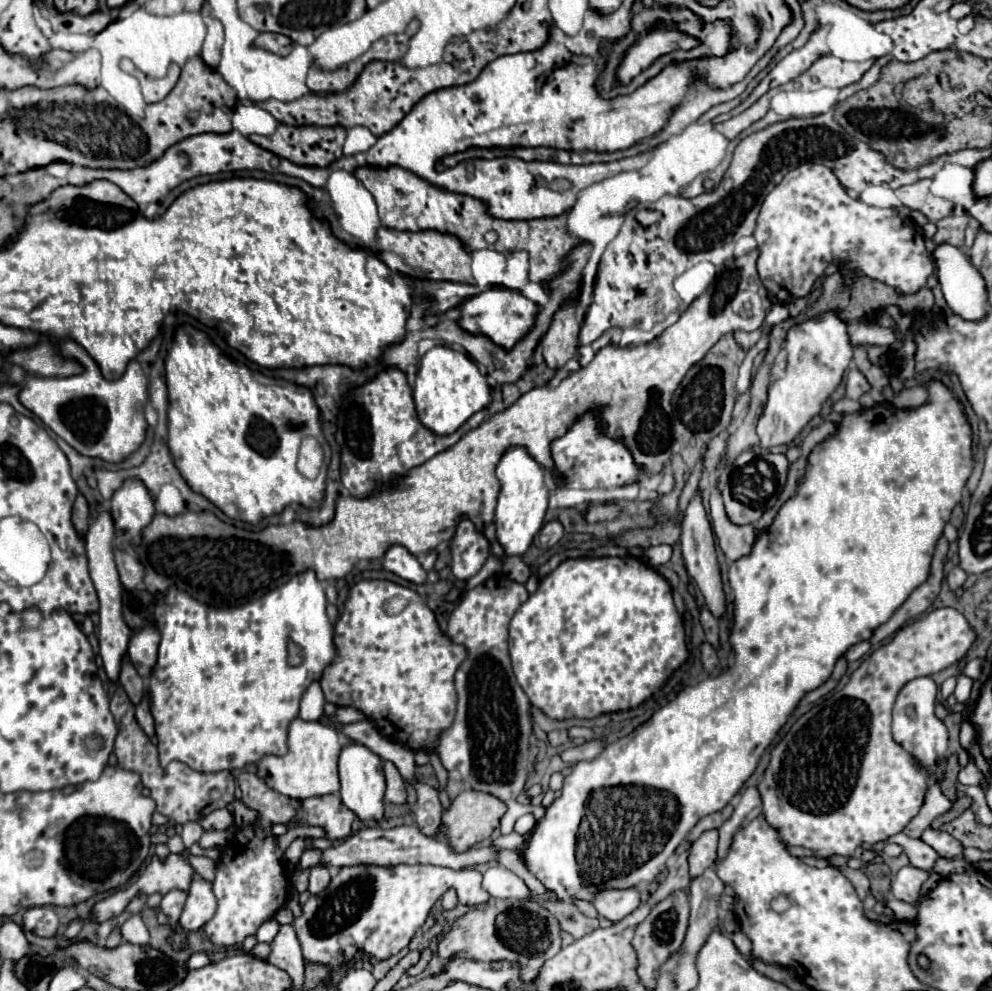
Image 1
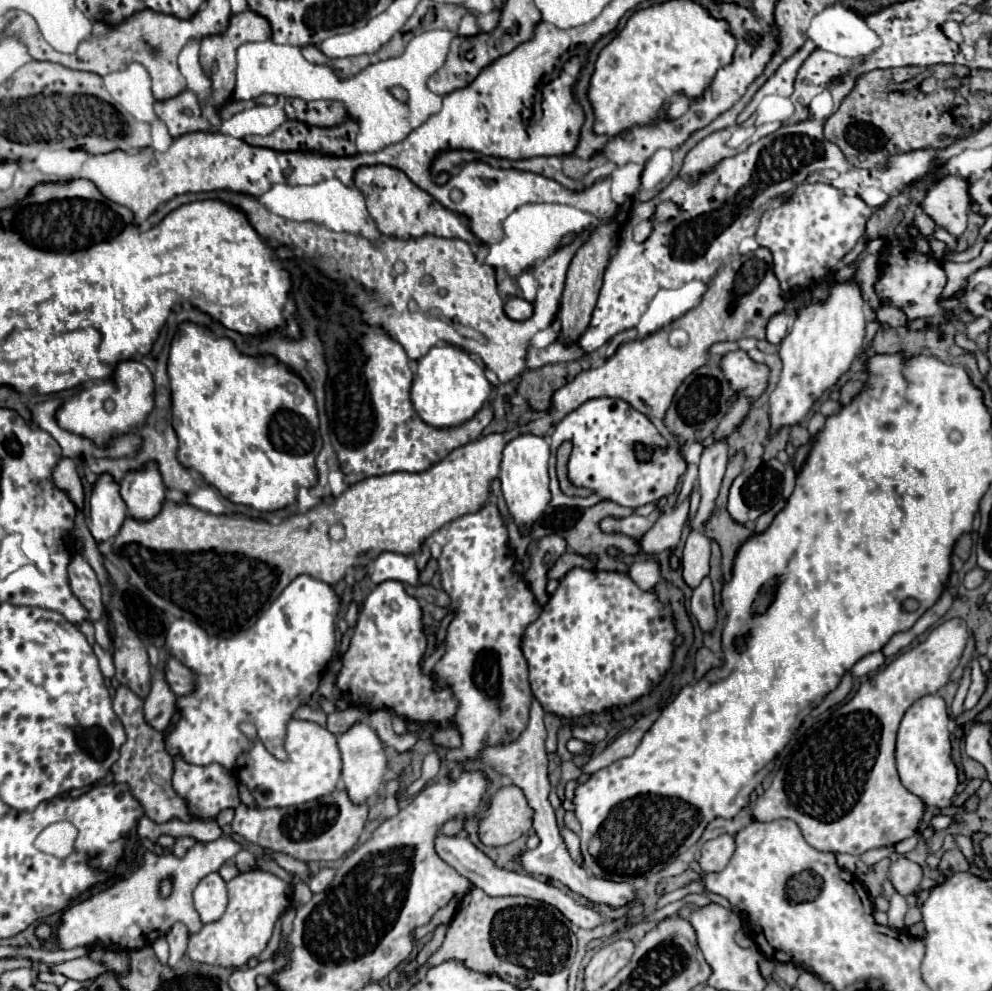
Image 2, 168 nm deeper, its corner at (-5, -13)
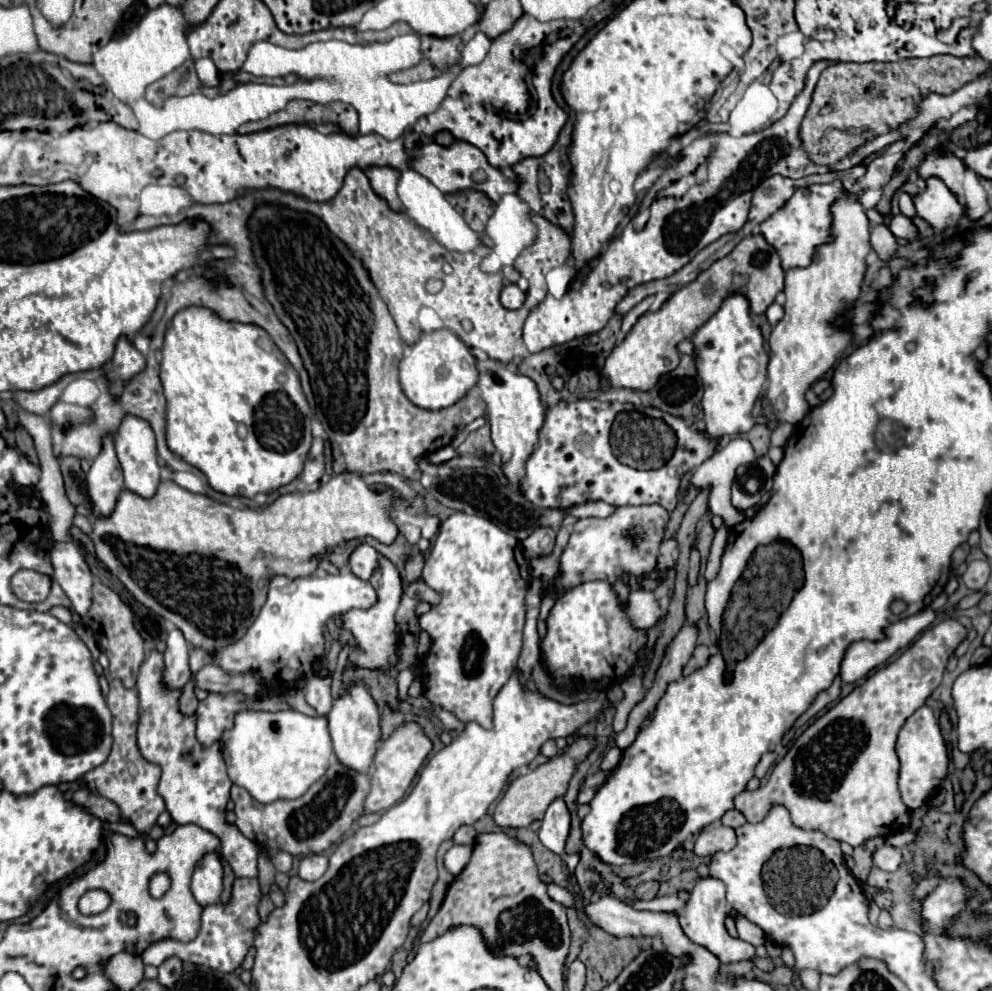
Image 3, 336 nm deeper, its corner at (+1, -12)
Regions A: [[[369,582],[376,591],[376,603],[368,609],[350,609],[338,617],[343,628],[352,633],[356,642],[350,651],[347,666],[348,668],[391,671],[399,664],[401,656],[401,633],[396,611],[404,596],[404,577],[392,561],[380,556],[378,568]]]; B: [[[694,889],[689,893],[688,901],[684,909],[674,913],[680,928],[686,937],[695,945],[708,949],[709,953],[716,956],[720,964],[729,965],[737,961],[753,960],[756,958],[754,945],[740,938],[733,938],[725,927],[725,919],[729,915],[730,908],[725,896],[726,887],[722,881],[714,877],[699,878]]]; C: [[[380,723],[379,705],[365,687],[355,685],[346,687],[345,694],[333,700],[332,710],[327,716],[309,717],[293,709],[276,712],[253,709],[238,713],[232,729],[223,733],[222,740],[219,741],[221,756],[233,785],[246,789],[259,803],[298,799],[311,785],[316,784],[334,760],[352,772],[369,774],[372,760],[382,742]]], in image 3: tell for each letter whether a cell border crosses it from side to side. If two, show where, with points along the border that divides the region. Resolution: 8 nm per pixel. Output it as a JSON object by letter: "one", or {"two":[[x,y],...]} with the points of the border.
{"A":"one","B":"one","C":{"two":[[327,716],[327,728],[335,759]]}}

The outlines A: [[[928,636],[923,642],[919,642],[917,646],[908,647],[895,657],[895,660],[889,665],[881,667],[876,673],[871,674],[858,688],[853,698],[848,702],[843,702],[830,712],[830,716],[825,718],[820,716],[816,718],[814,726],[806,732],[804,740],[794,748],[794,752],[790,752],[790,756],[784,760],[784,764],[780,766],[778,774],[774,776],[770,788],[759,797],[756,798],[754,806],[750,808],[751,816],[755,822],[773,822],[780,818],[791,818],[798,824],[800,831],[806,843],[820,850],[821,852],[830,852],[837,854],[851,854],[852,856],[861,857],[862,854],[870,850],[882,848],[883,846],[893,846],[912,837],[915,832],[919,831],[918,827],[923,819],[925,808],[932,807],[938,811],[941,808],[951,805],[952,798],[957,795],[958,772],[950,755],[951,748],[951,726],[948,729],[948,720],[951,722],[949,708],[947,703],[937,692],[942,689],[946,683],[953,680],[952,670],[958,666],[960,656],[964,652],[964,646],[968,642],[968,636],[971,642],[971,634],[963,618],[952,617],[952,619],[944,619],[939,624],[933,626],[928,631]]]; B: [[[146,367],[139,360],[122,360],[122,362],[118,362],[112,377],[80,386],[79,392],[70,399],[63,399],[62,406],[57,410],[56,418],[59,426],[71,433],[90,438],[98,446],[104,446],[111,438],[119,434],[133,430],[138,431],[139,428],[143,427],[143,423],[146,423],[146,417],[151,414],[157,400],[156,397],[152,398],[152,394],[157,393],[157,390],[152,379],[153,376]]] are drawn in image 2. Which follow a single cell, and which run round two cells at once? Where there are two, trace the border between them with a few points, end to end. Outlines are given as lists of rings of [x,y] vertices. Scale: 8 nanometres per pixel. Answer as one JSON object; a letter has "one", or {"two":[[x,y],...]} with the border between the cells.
{"A":{"two":[[936,693],[920,697],[902,715],[894,745],[899,781],[925,807]]},"B":"one"}

